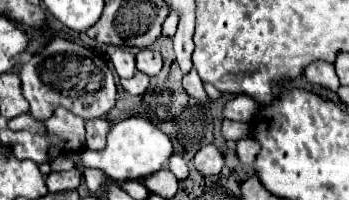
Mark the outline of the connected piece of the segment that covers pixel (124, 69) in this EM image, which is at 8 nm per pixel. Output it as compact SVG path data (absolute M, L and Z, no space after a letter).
M117 48L117 50L111 52L109 58L111 58L119 78L131 78L137 72L137 68L135 68L135 54L133 52Z

